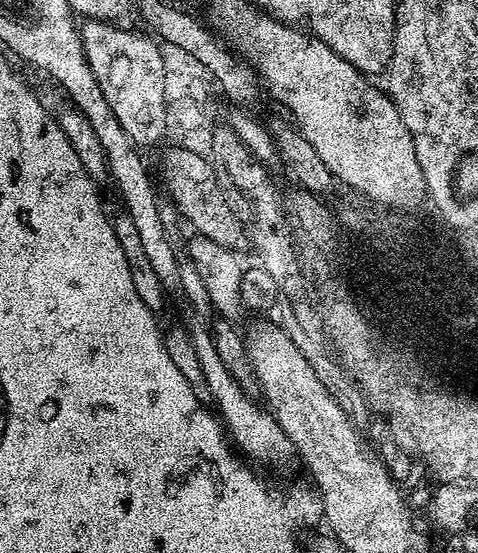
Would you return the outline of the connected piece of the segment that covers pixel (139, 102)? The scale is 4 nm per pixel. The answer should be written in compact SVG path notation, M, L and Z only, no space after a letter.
M87 19L79 29L87 64L112 114L138 147L145 148L158 143L168 126L168 99L165 94L168 68L161 50L149 35L146 37L126 28L120 29L111 21Z

